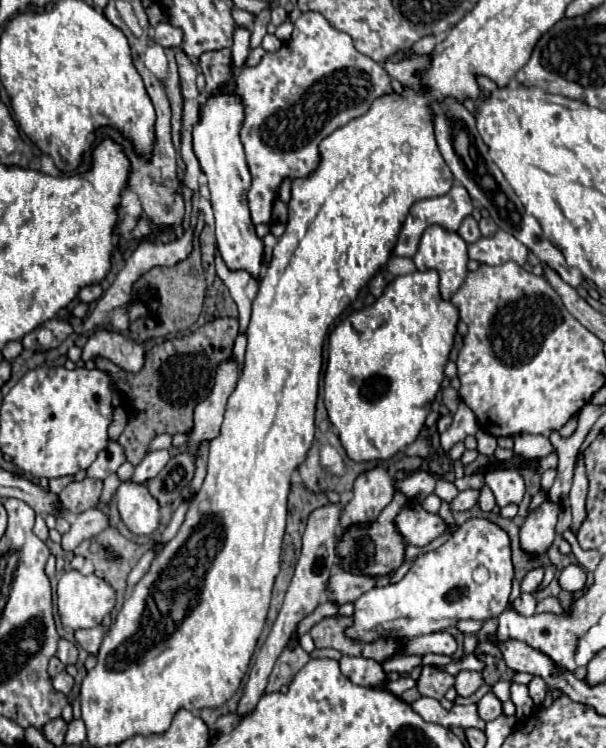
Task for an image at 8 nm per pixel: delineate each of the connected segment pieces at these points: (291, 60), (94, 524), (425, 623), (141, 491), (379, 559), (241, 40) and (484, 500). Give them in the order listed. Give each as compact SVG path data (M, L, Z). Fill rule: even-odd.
M305 12L293 24L293 36L277 52L267 52L255 68L243 68L235 78L235 94L245 106L241 142L245 146L247 166L253 176L249 190L249 210L253 224L271 224L273 200L283 178L305 178L319 164L319 142L335 128L363 116L375 98L393 92L389 74L365 54L359 54L349 34L335 30L319 12Z
M91 508L87 512L81 512L75 520L75 524L71 526L71 530L67 534L63 534L63 542L61 546L65 550L75 550L79 546L81 540L93 538L99 532L103 532L109 526L109 518L103 510L99 508Z
M469 518L443 546L419 556L401 582L371 588L363 594L355 602L353 624L347 628L347 638L359 642L375 642L393 636L413 638L451 628L465 618L485 622L507 608L511 582L513 564L507 532L487 518ZM477 566L489 570L489 578L483 584L473 580Z
M121 482L115 498L121 520L133 534L151 534L159 526L159 504L149 494L147 486Z
M395 492L391 504L371 522L371 524L351 524L337 542L337 556L341 562L341 570L351 574L367 574L367 576L387 576L395 572L405 560L405 542L395 526L395 518L403 506L409 504L407 496Z
M237 28L235 30L235 44L231 48L233 52L233 66L241 68L249 56L249 36L251 32L247 28Z
M483 486L481 492L479 492L479 506L483 512L491 512L493 506L495 506L495 496L491 494L491 488L489 486Z

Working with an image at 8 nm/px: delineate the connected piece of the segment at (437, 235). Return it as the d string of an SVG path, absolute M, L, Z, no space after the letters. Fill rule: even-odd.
M429 226L421 236L413 260L421 272L435 268L441 278L441 296L451 298L467 276L467 242L443 226Z

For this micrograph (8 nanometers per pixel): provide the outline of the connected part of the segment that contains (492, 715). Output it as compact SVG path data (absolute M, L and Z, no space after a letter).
M493 692L485 694L485 696L477 702L477 706L479 706L479 716L481 716L485 722L495 720L497 716L503 714L503 702L501 702Z

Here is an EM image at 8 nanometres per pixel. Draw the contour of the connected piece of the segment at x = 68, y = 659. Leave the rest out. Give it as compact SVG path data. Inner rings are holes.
M65 638L59 640L59 648L57 648L57 658L63 662L63 664L75 664L77 662L77 646Z

